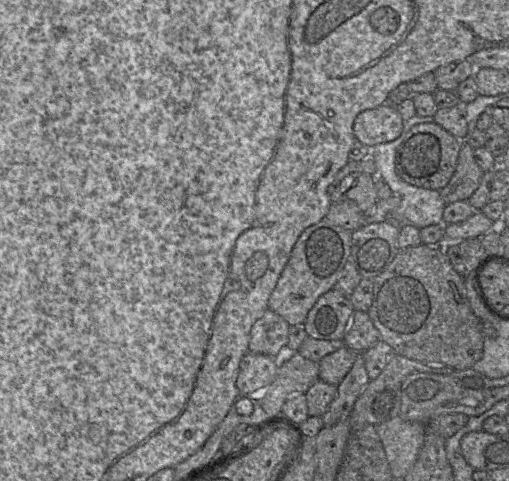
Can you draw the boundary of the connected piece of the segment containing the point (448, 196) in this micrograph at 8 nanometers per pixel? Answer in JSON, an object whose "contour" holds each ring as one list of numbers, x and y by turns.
{"contour":[[463,141,456,170,449,183,439,190,442,200,446,204,461,200,468,201,478,188,483,173,475,161,474,148]]}

